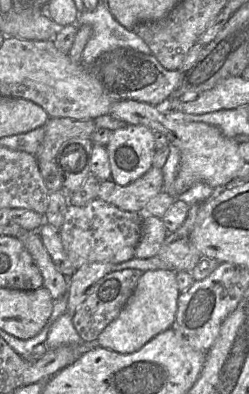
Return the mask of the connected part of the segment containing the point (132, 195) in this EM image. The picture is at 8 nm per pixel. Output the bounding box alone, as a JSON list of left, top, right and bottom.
[98,166,162,214]

